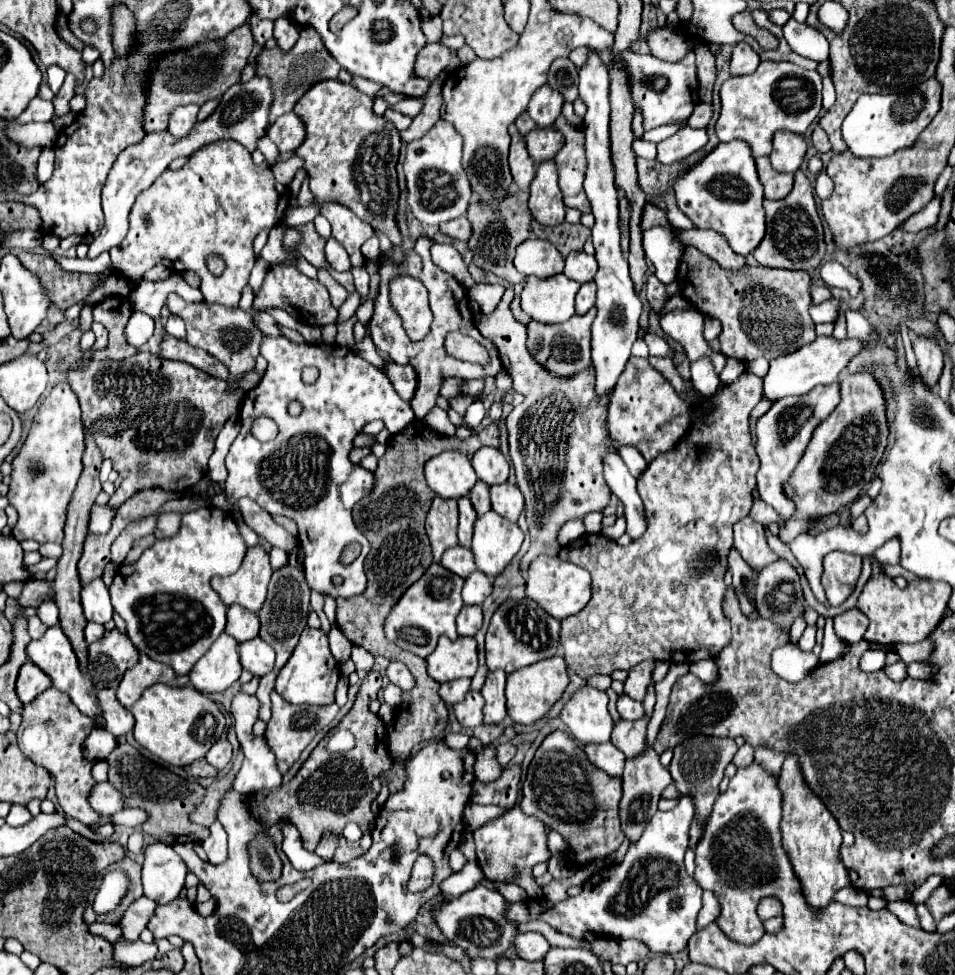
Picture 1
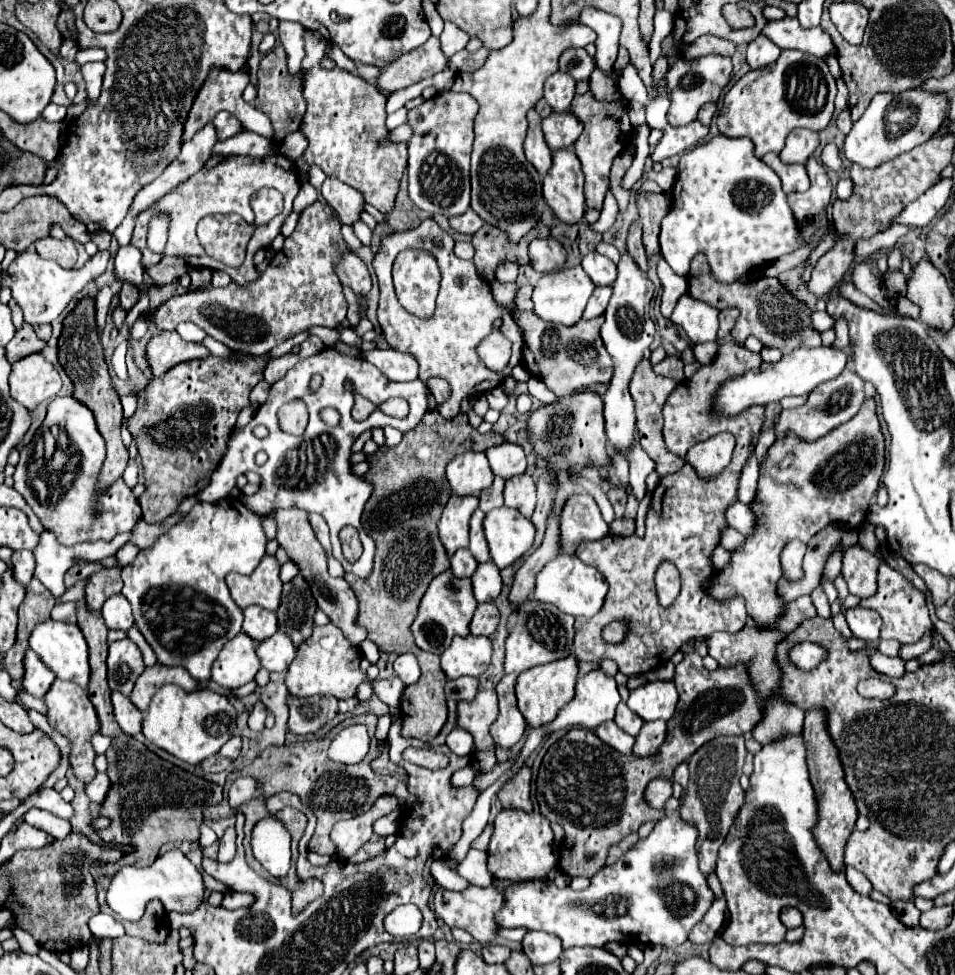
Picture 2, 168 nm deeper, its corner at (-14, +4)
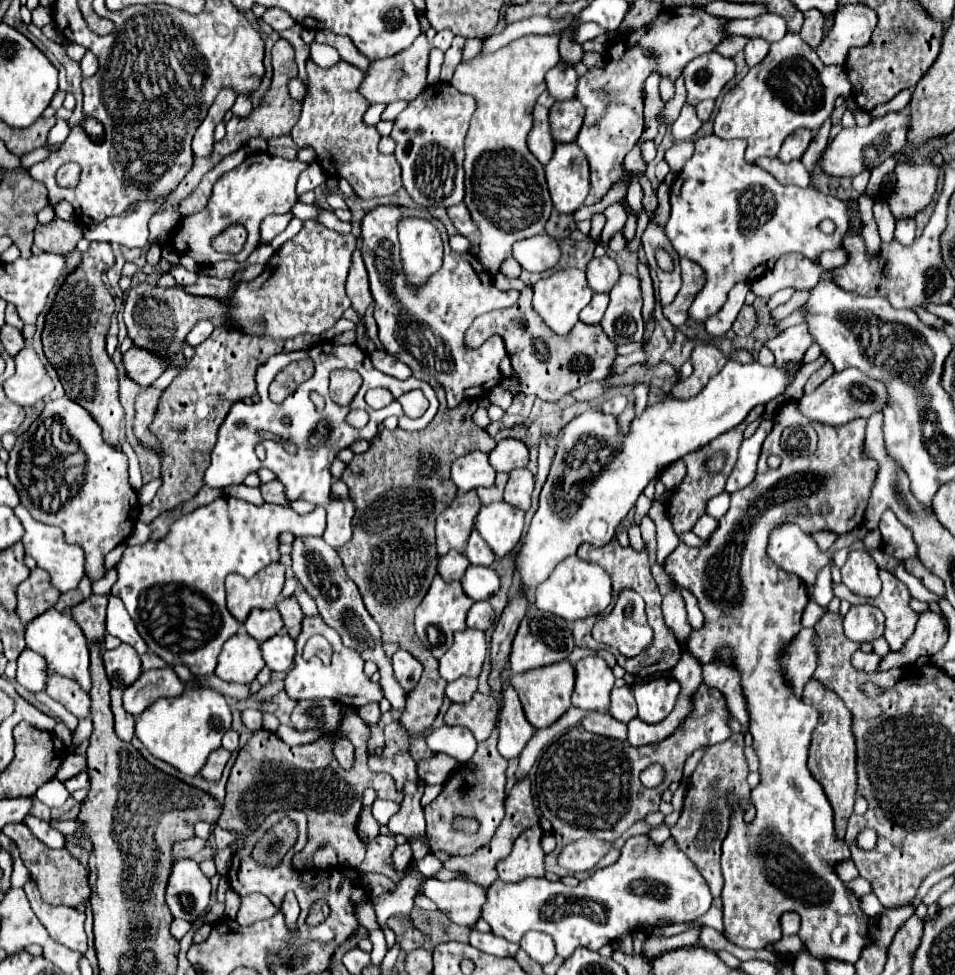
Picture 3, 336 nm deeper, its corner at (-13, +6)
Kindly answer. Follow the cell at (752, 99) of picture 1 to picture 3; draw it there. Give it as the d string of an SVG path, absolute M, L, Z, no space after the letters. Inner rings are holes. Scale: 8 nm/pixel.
M789 32L781 42L773 42L765 60L753 66L749 74L723 96L713 120L713 134L723 140L745 140L745 160L753 164L761 156L777 156L785 136L793 130L809 128L817 132L831 116L837 96L853 96L845 68L825 66L799 34Z

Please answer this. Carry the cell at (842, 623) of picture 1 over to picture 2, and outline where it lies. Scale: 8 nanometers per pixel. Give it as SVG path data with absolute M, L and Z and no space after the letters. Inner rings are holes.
M856 606L856 608L846 610L844 616L846 616L846 622L848 622L854 636L858 636L862 640L876 640L878 638L882 618L874 610Z

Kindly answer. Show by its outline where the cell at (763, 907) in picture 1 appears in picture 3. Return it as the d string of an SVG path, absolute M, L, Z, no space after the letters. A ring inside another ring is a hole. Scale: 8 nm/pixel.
M785 912L781 918L781 930L785 936L791 936L791 934L797 934L799 932L799 916L793 914L793 912Z

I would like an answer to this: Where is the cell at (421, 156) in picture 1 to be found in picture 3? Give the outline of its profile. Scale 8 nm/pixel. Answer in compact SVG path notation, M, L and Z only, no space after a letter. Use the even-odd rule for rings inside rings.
M437 82L427 86L395 118L391 130L391 138L397 144L395 158L401 166L403 186L419 206L449 208L463 202L463 140L473 112L473 96L461 94L449 82Z

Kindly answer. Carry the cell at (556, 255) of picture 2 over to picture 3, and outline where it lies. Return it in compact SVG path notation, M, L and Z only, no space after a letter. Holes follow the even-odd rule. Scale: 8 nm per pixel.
M539 234L513 244L513 258L521 264L523 270L529 272L551 270L557 264L559 256L561 252L557 242L547 234Z

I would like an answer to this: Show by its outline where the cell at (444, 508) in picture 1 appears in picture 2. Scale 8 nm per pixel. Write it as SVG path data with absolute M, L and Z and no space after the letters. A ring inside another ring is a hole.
M452 494L448 504L444 506L438 530L448 556L452 556L458 548L468 546L468 520L476 508L478 508L476 496L456 496L456 494Z

